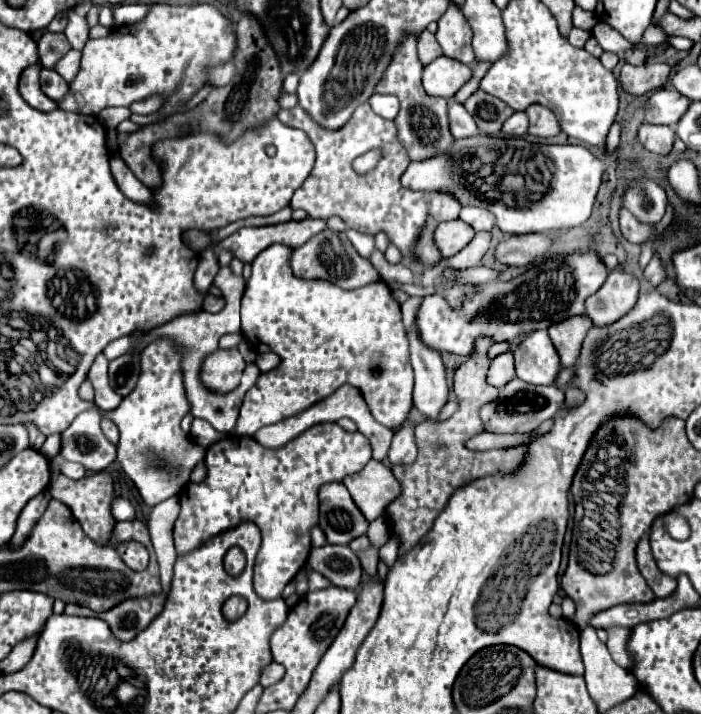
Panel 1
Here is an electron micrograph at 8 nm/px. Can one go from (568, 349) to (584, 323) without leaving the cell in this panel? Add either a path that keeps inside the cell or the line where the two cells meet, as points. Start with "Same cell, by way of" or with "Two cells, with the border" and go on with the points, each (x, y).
Same cell, by way of (575, 336)

